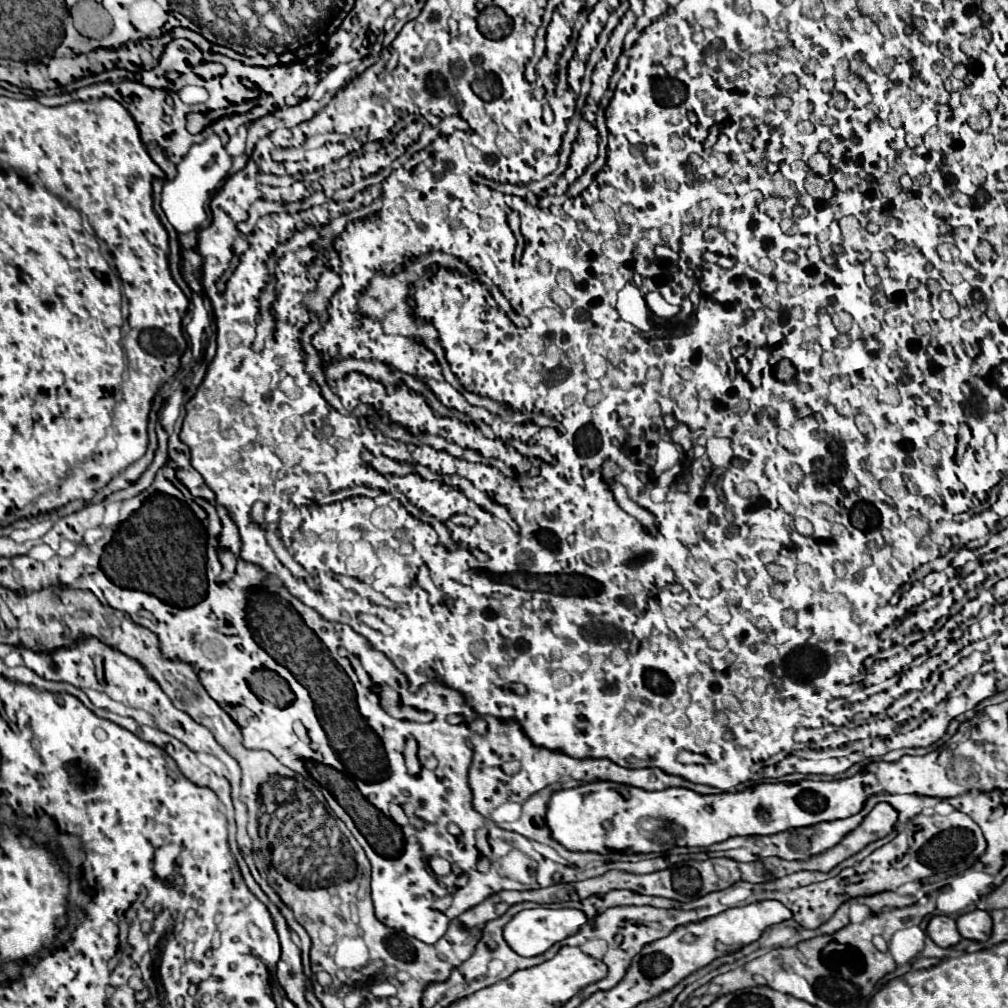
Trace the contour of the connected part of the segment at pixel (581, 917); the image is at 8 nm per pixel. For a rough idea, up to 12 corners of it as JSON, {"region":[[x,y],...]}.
{"region":[[576,908],[522,910],[504,926],[520,956],[544,954],[586,920]]}

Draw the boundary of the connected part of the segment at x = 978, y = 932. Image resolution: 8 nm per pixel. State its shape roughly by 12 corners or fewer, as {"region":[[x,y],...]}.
{"region":[[986,910],[958,916],[962,938],[986,942],[992,918]]}

